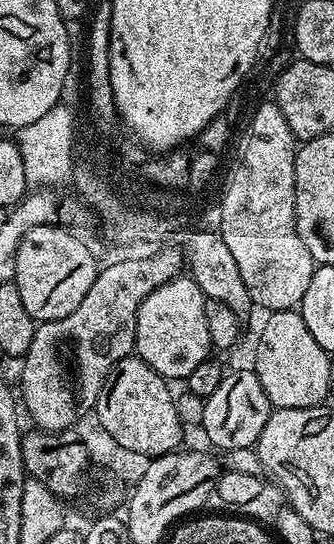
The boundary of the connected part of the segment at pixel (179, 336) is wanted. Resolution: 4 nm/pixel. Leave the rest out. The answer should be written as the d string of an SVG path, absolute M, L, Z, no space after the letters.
M180 274L175 280L165 282L145 302L137 314L135 352L157 375L168 381L182 381L194 368L201 366L212 355L213 349L209 330L205 323L207 297L190 275Z

